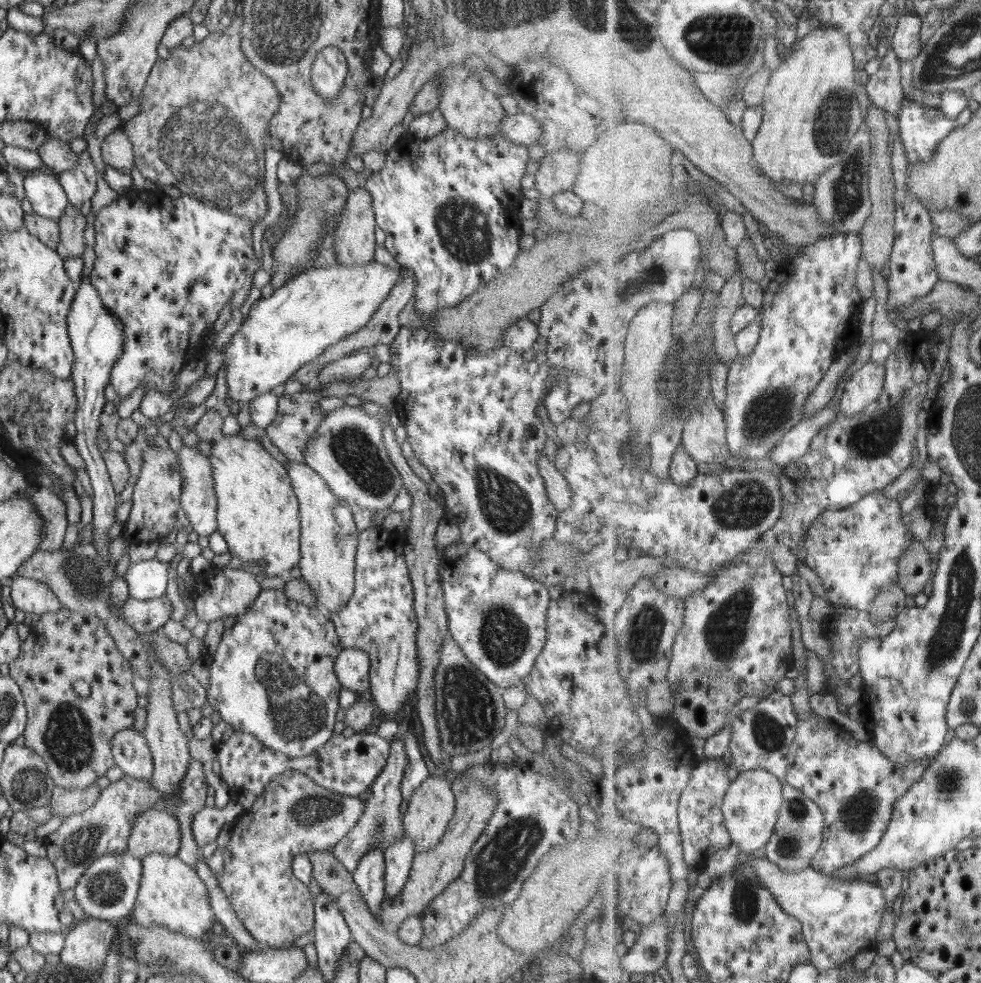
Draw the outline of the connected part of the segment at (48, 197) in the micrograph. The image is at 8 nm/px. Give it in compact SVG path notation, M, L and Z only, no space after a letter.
M25 174L23 187L36 214L58 221L65 213L69 200L55 174Z

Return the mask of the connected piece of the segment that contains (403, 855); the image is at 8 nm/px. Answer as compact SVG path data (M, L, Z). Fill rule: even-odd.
M406 833L400 836L392 846L388 846L384 854L384 892L386 900L396 900L396 896L402 892L406 880L412 870L415 858L414 842Z

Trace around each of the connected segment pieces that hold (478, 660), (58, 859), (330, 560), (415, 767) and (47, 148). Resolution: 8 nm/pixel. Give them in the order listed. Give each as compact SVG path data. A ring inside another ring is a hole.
M461 541L446 547L446 550L446 555L440 555L439 581L447 612L449 637L458 643L466 658L484 673L492 684L503 690L519 684L532 670L546 642L546 616L551 601L548 587L522 571L502 568L485 552L468 547Z
M123 774L101 790L92 809L65 818L60 828L43 840L48 852L47 860L56 870L62 892L76 888L82 874L98 857L126 854L130 832L134 826L133 819L150 807L166 810L161 801L161 792L152 786L151 778L141 779Z
M288 459L284 470L290 478L292 490L296 493L299 502L301 533L299 538L300 560L297 566L300 568L302 579L310 585L314 593L317 607L326 613L336 613L346 606L355 589L355 556L360 530L347 504L341 505L337 501L336 495L329 490L326 482L312 468Z
M411 728L405 736L407 765L401 780L401 797L404 800L409 800L412 793L429 777L424 756L418 747L418 740L413 735L414 731L415 728Z
M52 135L36 151L42 157L43 164L53 169L56 175L73 170L79 162L79 155L71 150L70 143Z

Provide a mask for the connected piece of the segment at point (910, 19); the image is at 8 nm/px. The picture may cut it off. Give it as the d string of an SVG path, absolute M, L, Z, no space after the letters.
M906 13L900 18L900 23L893 39L893 45L904 61L914 60L914 58L924 52L924 25L925 17L922 14L914 16Z

